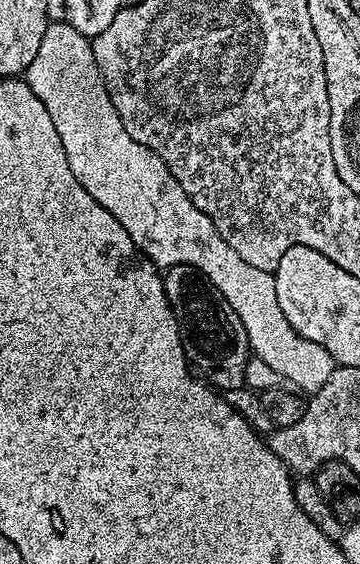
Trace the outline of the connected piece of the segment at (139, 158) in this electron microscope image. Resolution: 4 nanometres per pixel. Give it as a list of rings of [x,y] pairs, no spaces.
[[[64,21],[50,22],[47,33],[43,33],[43,41],[39,45],[39,53],[35,53],[35,61],[25,71],[26,83],[43,101],[51,121],[55,125],[55,133],[59,133],[63,153],[67,153],[67,165],[71,165],[71,173],[127,229],[127,237],[137,246],[138,252],[149,256],[152,263],[168,269],[185,263],[188,267],[205,276],[212,287],[224,297],[227,305],[235,309],[243,329],[247,333],[250,352],[263,361],[263,365],[271,365],[275,373],[279,373],[286,384],[292,385],[298,392],[312,393],[320,389],[331,377],[335,366],[331,353],[323,349],[323,345],[315,345],[315,341],[307,341],[307,337],[299,337],[291,325],[287,325],[287,317],[283,317],[283,309],[279,309],[279,297],[275,297],[275,281],[272,274],[263,269],[255,269],[255,265],[247,265],[223,237],[215,229],[211,217],[200,211],[196,205],[183,193],[179,181],[167,169],[167,165],[159,156],[147,149],[147,145],[139,145],[139,141],[126,133],[123,121],[105,91],[105,78],[101,76],[99,65],[95,61],[93,44],[90,36],[83,35]]]

